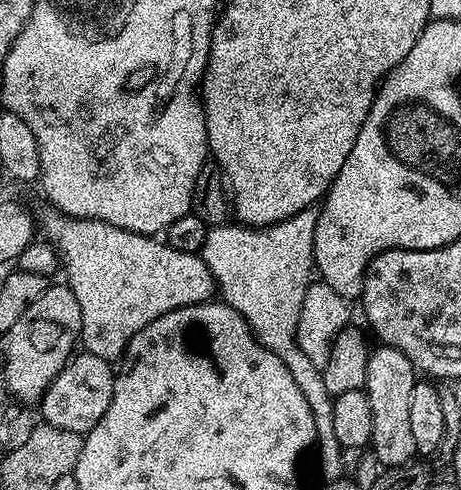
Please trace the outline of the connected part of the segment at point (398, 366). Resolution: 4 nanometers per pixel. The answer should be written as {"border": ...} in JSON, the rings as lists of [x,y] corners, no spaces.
{"border":[[[384,344],[370,349],[363,389],[367,400],[371,400],[371,451],[382,467],[406,466],[418,457],[409,422],[411,388],[418,380],[418,371],[403,352]]]}

